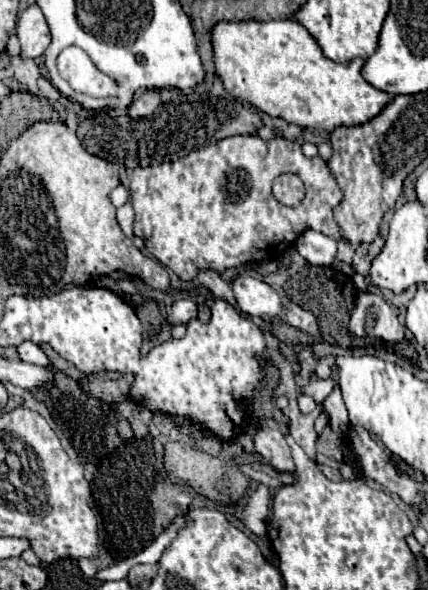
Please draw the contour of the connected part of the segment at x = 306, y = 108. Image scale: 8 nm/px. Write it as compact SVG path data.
M296 19L286 21L244 21L244 23L218 23L212 31L216 73L224 83L224 89L238 99L254 105L270 117L280 117L302 129L332 131L340 125L354 127L374 119L390 101L392 95L372 87L362 77L364 59L352 59L350 63L336 63L324 57L316 39Z

